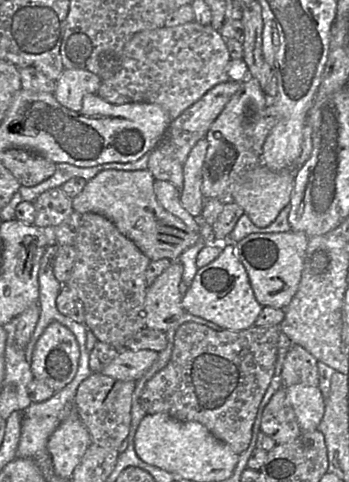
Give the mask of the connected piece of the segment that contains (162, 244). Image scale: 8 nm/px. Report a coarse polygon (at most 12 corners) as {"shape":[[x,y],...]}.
{"shape":[[102,170],[72,198],[151,261],[197,243],[148,170]]}

